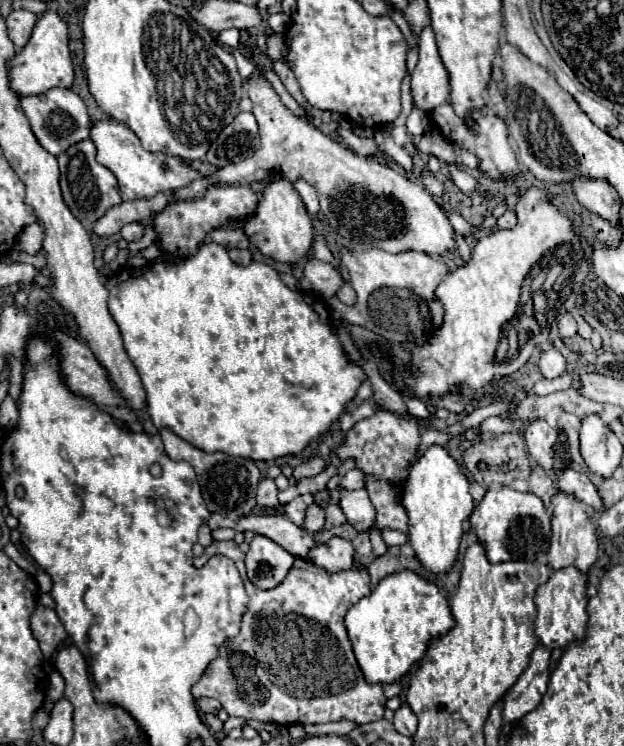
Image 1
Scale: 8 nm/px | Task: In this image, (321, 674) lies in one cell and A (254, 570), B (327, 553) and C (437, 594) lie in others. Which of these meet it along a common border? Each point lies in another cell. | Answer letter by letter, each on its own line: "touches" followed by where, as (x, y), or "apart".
A: touches (258, 586)
B: touches (325, 569)
C: touches (352, 646)

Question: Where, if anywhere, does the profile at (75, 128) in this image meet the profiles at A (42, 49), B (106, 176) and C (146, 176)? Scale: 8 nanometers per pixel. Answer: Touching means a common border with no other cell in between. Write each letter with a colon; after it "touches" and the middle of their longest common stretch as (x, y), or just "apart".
A: touches (45, 91)
B: touches (72, 144)
C: touches (90, 129)

